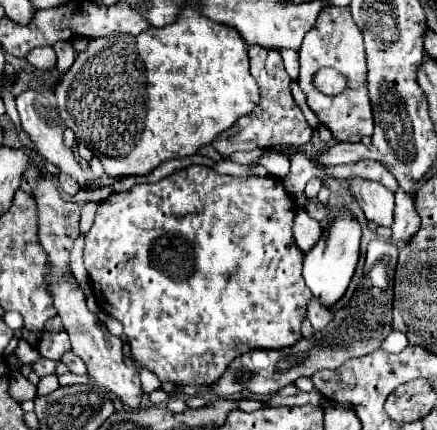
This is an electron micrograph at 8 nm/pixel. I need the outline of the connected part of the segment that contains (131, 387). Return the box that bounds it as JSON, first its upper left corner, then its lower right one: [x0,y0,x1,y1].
[32,177,142,409]

